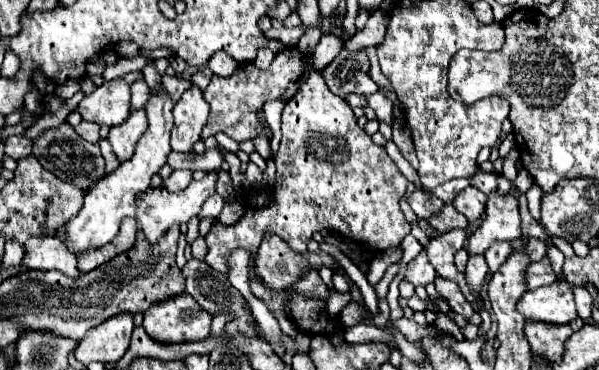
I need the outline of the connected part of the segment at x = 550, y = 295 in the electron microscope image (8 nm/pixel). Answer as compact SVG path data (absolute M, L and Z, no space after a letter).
M556 280L550 286L528 290L520 298L518 310L524 318L534 318L552 324L568 324L578 318L572 288L564 280Z

